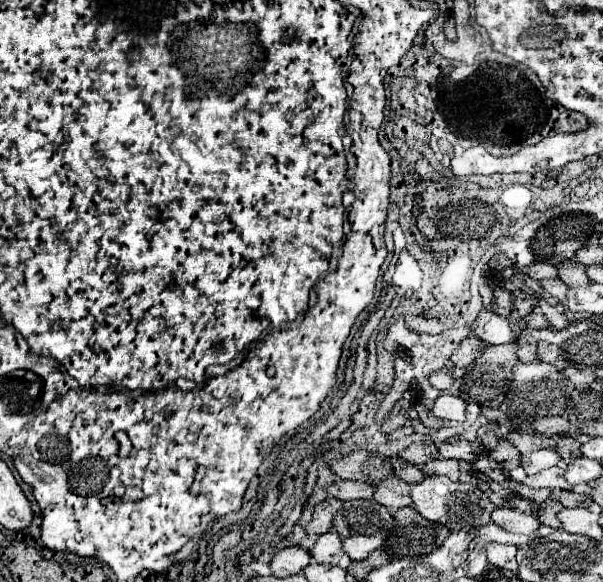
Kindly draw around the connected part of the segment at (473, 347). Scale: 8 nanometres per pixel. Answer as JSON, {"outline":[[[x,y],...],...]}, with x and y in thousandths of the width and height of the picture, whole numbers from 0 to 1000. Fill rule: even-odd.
{"outline":[[[774,577],[771,584],[765,584],[765,595],[748,608],[751,629],[774,632],[791,615],[791,608],[801,601],[801,595],[804,588],[798,588],[791,577]]]}

